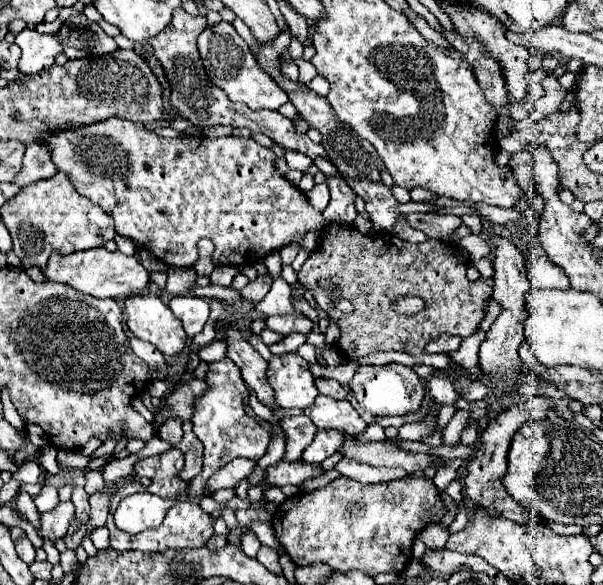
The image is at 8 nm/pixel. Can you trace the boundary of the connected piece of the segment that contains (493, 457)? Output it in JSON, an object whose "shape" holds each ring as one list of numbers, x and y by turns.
{"shape":[[533,396,529,400,523,400,519,404,513,404,509,410,501,412,493,422,489,422,489,426,483,430,477,446,475,446,475,454,469,460,469,474,465,478,465,496,471,498,475,504,485,506,485,508,495,508,499,510,505,518,517,522,517,524,529,524,533,520,531,512,527,508,523,508,521,504,517,504,517,500,513,500,505,486,501,484,505,472,507,472,507,450,511,446,511,438,513,434,521,428,521,424,535,420,535,418,545,418,549,416,549,412,553,410,553,400,547,396]]}

